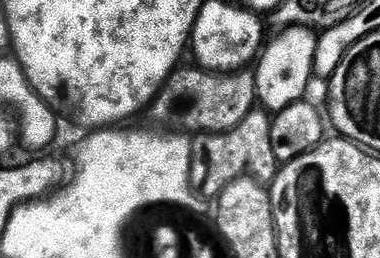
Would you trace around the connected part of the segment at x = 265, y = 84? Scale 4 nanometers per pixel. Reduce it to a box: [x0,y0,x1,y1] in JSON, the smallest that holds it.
[253,26,317,113]

